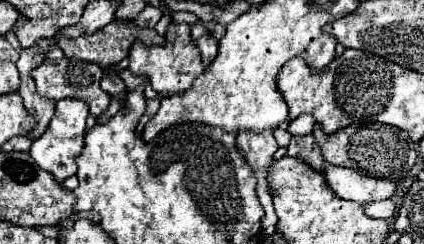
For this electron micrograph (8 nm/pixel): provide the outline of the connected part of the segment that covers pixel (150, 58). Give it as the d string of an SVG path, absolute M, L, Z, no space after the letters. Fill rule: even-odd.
M170 22L168 30L166 30L166 44L162 44L162 46L144 46L142 42L134 42L128 58L130 58L130 64L128 64L130 72L146 76L150 80L152 88L158 90L160 94L184 92L186 88L192 86L192 80L204 72L204 66L200 60L200 50L190 36L188 24Z

